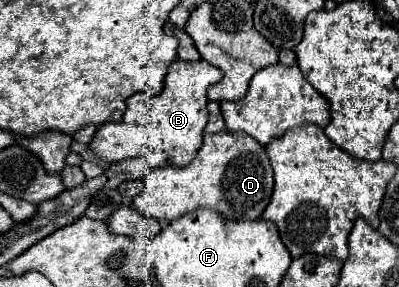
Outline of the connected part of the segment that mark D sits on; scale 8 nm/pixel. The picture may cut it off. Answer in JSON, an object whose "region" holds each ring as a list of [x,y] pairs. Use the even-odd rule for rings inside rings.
{"region":[[[243,132],[205,134],[195,160],[185,168],[153,168],[133,208],[159,222],[173,222],[189,212],[209,208],[225,220],[257,220],[271,200],[273,170],[265,148]]]}

